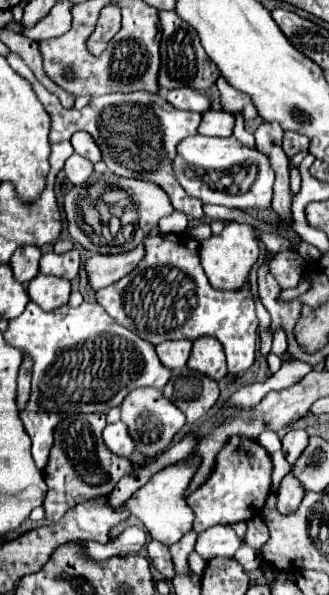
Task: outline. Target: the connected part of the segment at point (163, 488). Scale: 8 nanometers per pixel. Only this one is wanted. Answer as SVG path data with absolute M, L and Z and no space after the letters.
M188 456L188 458L184 458L184 460L176 462L176 464L166 466L164 470L156 472L140 490L136 490L121 509L126 509L130 514L138 516L144 522L144 526L146 526L148 534L152 536L152 540L158 540L158 542L162 542L166 546L178 542L186 532L192 530L194 512L186 504L184 494L186 494L186 490L190 486L192 476L196 474L198 466L200 466L198 456Z

